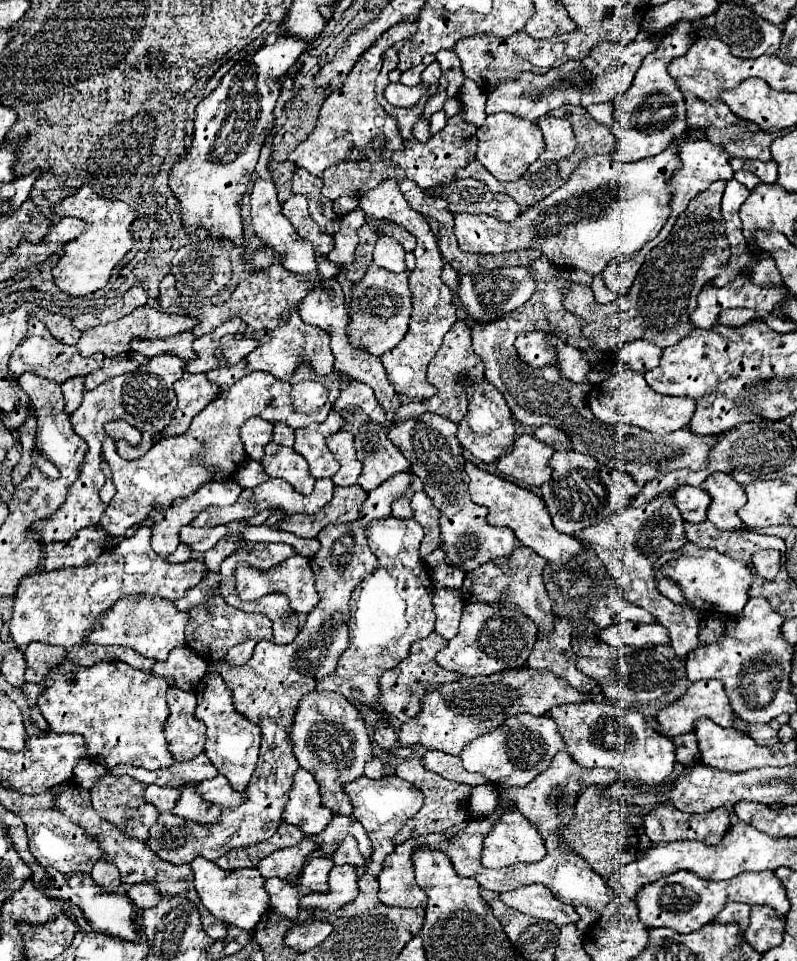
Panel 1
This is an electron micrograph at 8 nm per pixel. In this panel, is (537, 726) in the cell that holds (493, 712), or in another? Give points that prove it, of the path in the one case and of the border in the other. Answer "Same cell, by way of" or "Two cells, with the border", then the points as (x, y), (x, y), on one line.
Two cells, with the border (469, 744), (476, 737), (484, 735), (484, 733), (490, 733), (490, 731), (500, 727), (508, 717), (521, 714), (548, 715)

